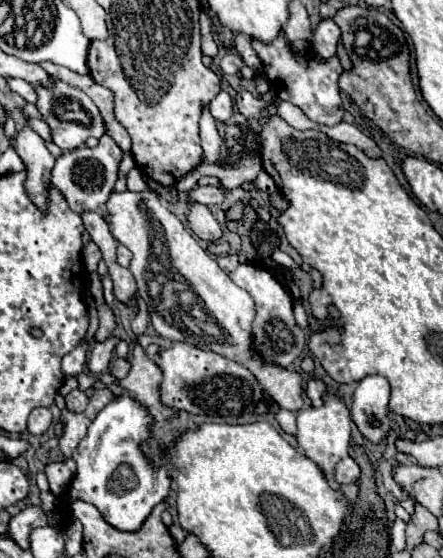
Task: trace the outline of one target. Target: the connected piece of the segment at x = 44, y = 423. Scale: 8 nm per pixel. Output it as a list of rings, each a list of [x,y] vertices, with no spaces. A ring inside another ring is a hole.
[[[38,407],[38,409],[34,409],[34,411],[30,413],[30,417],[28,417],[28,431],[30,431],[32,435],[42,435],[42,433],[50,427],[50,423],[52,423],[52,413],[50,413],[50,409]]]

